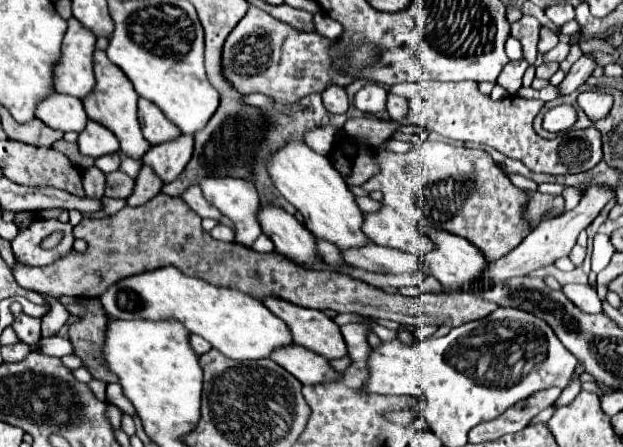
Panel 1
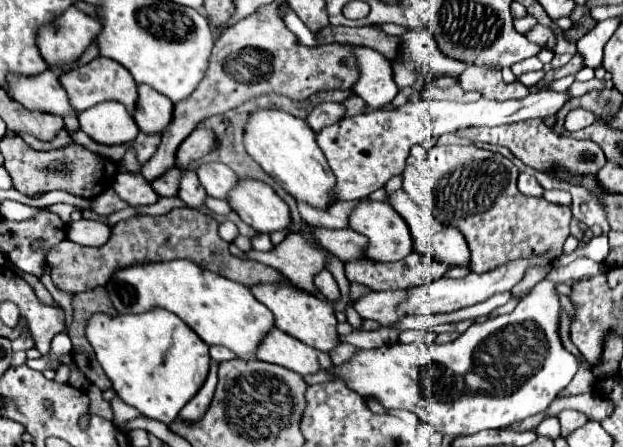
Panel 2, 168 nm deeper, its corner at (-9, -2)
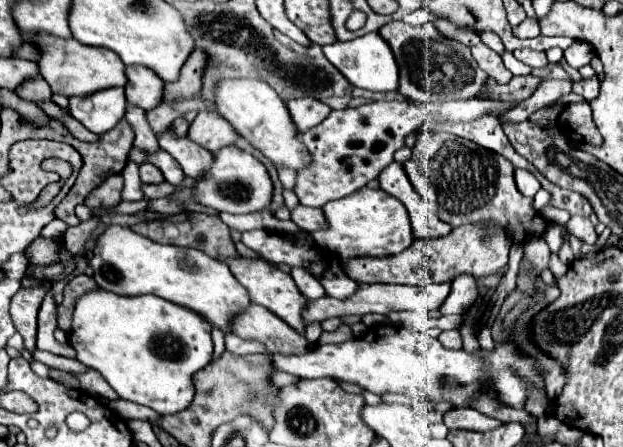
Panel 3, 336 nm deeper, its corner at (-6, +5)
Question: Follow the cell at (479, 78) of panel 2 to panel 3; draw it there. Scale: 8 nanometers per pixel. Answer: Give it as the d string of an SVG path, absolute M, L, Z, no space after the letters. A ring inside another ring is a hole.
M479 42L477 46L471 48L479 68L483 68L489 76L493 76L495 80L511 80L511 72L503 66L501 62L501 56L497 52L493 52L489 46L485 46L483 42Z

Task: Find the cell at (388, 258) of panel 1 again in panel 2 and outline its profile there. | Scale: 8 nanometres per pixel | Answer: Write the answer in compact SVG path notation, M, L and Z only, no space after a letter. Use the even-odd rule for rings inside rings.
M312 227L314 237L322 247L326 247L332 255L336 255L340 261L356 261L356 259L366 259L366 249L368 249L368 239L364 235L358 235L356 231L348 229L318 229Z

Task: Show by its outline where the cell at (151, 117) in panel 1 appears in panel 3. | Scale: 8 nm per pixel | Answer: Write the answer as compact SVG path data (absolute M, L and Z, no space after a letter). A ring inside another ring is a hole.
M127 66L125 68L127 84L125 84L125 96L127 102L133 106L139 106L143 110L155 108L159 100L163 98L163 80L145 66Z

